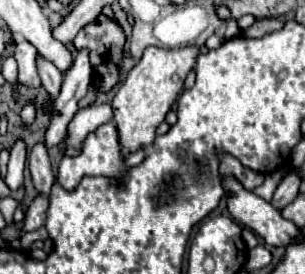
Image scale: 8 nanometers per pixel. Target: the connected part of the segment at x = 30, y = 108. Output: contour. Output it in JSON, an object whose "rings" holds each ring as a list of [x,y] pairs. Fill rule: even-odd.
{"rings":[[[33,99],[23,101],[23,107],[21,107],[21,111],[19,111],[21,125],[23,125],[23,127],[31,125],[31,123],[35,121],[35,113],[37,113],[37,105],[35,105],[35,101],[33,101]]]}

